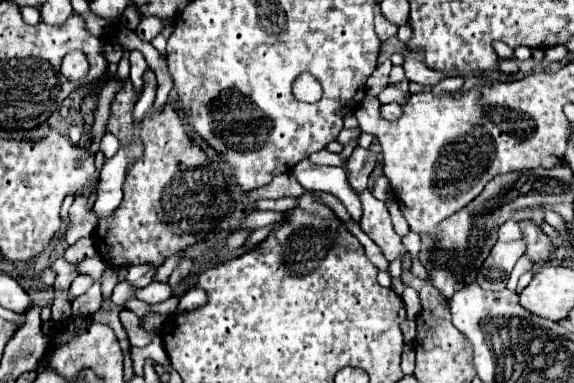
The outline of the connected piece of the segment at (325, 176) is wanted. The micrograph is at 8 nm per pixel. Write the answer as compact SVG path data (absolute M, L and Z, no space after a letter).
M307 159L297 163L291 173L297 177L301 185L309 185L307 189L313 191L325 191L341 199L341 203L347 207L349 215L359 221L361 219L361 201L353 187L349 185L347 171L343 167L321 167L313 165Z

